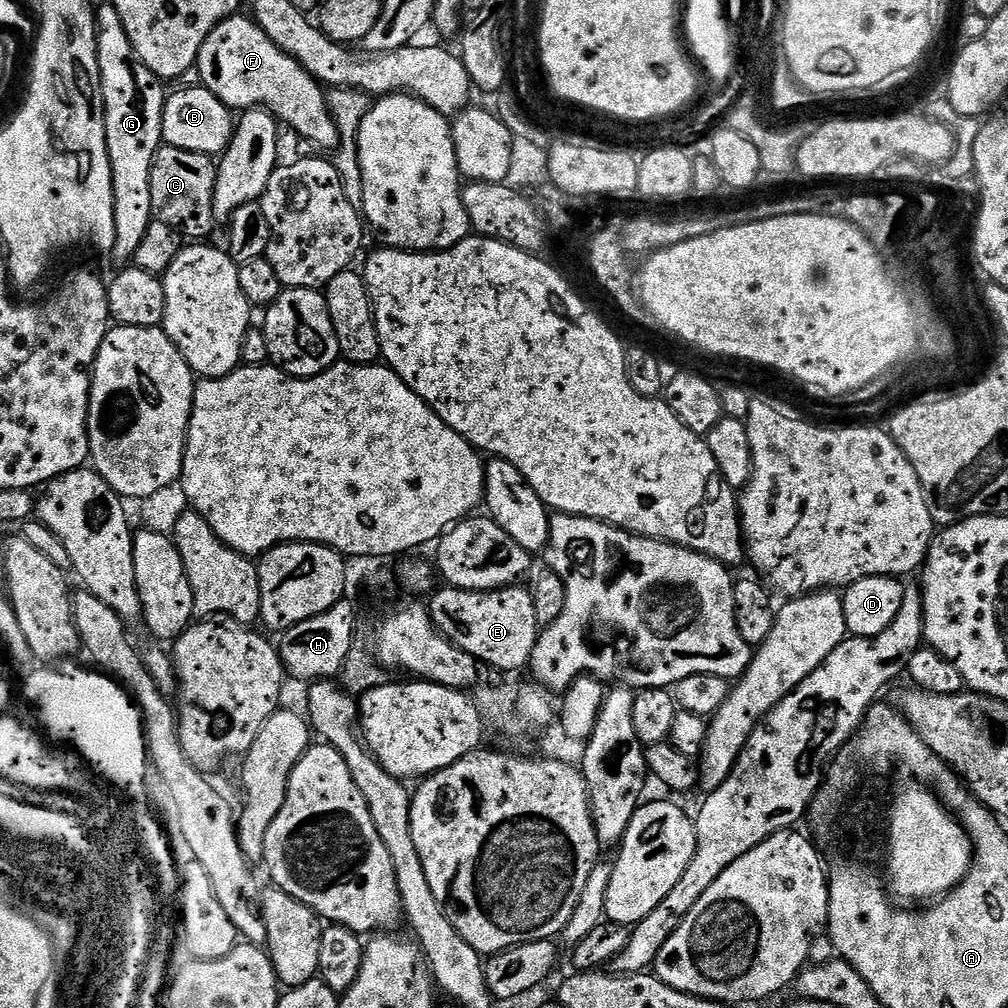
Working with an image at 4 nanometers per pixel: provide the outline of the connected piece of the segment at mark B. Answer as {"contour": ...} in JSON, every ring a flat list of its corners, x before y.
{"contour":[[180,88,164,101,162,138,164,144,178,150,190,150,203,156,219,157,228,149,234,131,233,113,209,88]]}

